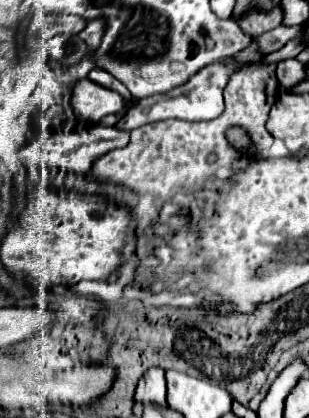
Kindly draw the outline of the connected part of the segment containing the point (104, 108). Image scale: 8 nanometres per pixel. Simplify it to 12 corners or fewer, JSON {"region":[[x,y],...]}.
{"region":[[80,79],[72,107],[80,121],[118,113],[124,99],[92,79]]}

